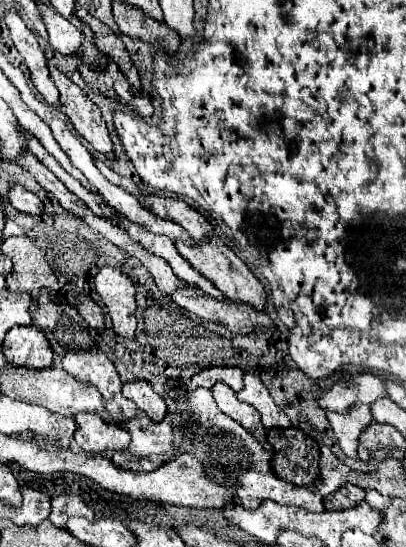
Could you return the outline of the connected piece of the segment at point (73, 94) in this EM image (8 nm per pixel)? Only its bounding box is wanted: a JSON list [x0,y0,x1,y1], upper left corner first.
[50,65,114,159]

